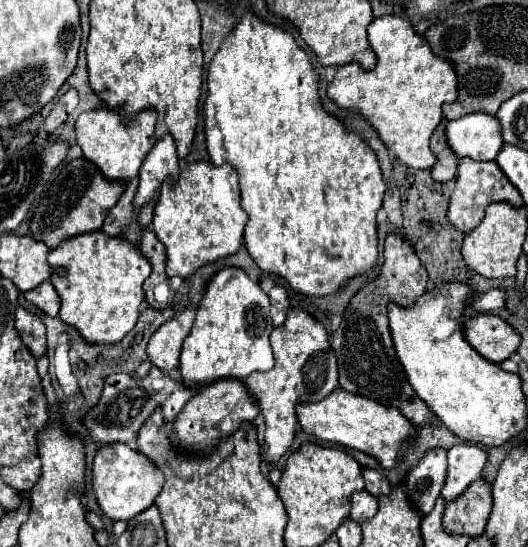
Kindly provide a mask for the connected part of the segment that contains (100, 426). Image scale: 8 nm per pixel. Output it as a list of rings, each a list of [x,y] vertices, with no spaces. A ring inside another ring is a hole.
[[[152,366],[150,374],[144,380],[134,380],[128,374],[110,374],[106,378],[104,392],[102,392],[102,398],[100,398],[98,406],[88,412],[84,422],[90,428],[92,438],[96,442],[100,442],[100,444],[124,442],[130,448],[136,448],[136,434],[138,434],[140,426],[144,424],[144,420],[152,414],[154,406],[162,406],[164,418],[166,418],[166,422],[170,422],[172,418],[178,416],[182,406],[192,396],[198,394],[198,390],[200,390],[200,386],[190,388],[184,382],[174,382],[162,370],[158,370],[156,366]]]

